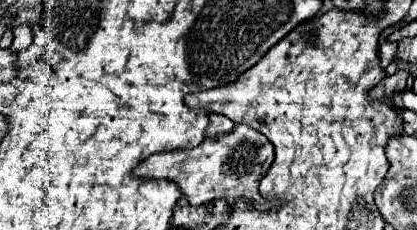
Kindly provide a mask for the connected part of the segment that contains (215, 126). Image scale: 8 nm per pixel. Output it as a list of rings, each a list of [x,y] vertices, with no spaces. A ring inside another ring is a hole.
[[[210,115],[208,117],[210,123],[206,127],[206,135],[208,137],[214,137],[214,135],[220,135],[220,133],[226,133],[234,127],[234,123],[230,123],[230,119],[226,119],[224,115]]]

